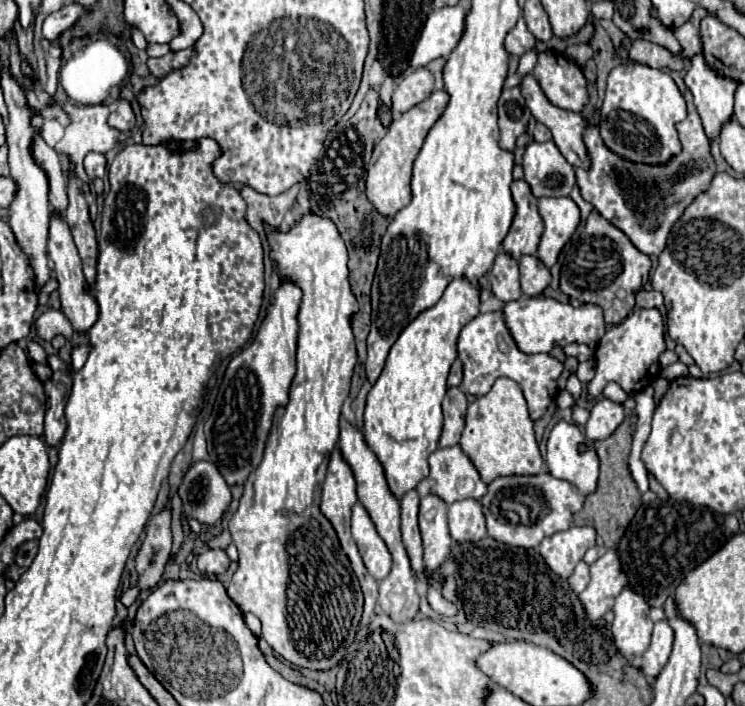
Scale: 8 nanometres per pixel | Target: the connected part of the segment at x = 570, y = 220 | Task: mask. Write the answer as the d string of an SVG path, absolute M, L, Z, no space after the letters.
M551 196L539 198L539 214L545 222L545 232L541 236L537 256L547 268L551 268L579 224L579 208L569 196Z

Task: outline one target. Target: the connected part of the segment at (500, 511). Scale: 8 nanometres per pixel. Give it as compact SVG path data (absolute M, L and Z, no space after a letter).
M541 472L537 476L495 478L481 504L491 538L507 546L535 548L543 538L567 530L573 522L573 514L583 508L583 500L585 496L571 482Z

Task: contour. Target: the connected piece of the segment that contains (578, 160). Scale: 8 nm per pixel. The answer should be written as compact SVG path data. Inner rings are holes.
M525 74L525 76L521 78L521 94L523 94L523 98L525 98L525 102L527 102L527 108L531 110L533 118L535 118L537 122L545 124L545 126L551 130L553 142L557 144L559 152L567 158L567 162L569 162L571 166L575 166L575 168L585 168L585 170L587 170L589 164L591 164L591 160L589 160L587 148L585 148L585 144L583 144L583 132L585 132L585 120L583 120L583 116L577 114L577 112L569 112L569 110L563 110L563 108L553 106L553 104L547 100L547 96L543 94L543 90L541 90L541 86L537 84L537 80L533 78L533 74Z

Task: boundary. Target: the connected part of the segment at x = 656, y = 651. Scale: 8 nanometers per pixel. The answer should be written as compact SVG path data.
M665 620L655 622L651 644L641 658L641 670L649 680L653 680L665 668L673 648L673 638L673 628Z

